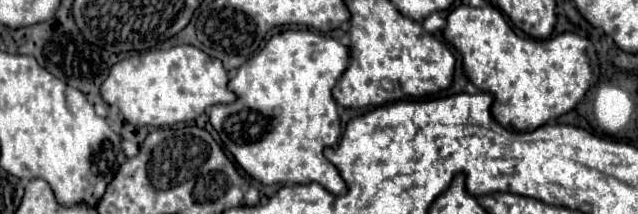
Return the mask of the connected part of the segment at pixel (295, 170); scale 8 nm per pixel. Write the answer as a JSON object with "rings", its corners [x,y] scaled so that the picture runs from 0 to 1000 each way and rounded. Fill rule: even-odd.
{"rings":[[[444,140],[418,196],[418,215],[387,280],[359,374],[359,421],[371,449],[362,486],[337,486],[328,514],[328,570],[346,636],[353,692],[371,766],[409,860],[484,860],[500,850],[519,907],[541,907],[541,850],[528,785],[506,729],[509,682],[528,673],[534,579],[528,486],[519,421],[547,290],[547,234],[520,173],[484,140]]]}

